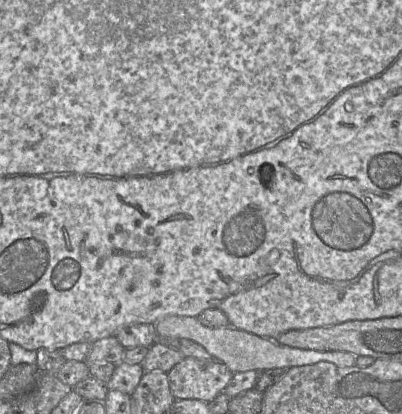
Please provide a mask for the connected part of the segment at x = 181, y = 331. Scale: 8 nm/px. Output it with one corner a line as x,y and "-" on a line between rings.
168,315
159,319
155,328
160,338
185,338
202,345
213,359
222,362
232,373
249,370
264,371
273,368
292,368
316,364
321,361
330,362
339,367
356,365
357,355
340,351
316,351
299,349
282,345
276,339
260,337
238,328
227,326
221,328
209,327
202,324
198,317

